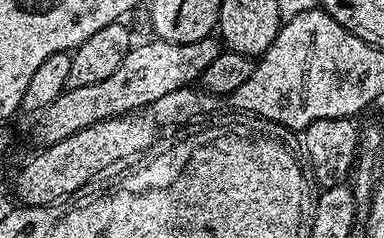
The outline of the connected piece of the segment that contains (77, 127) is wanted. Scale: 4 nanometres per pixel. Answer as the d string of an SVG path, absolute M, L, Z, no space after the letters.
M212 36L198 40L194 44L170 44L169 42L162 42L159 40L151 41L152 42L144 42L141 44L141 46L140 43L133 45L132 49L126 52L126 57L122 59L122 64L118 64L117 70L115 70L111 76L106 76L106 80L98 80L98 84L86 84L82 88L66 88L55 98L55 100L51 102L51 104L47 106L47 108L39 111L37 118L40 119L38 119L36 122L36 138L38 141L40 141L40 144L43 144L44 146L53 146L62 140L66 140L66 136L74 136L78 132L82 132L82 128L90 128L90 124L98 124L107 118L122 118L125 116L135 115L137 112L143 111L140 110L143 108L143 106L144 109L150 108L154 104L154 100L159 100L161 96L166 96L166 92L178 92L178 88L199 83L202 76L206 72L206 68L210 68L210 64L214 64L214 60L219 56L222 49L221 43Z

